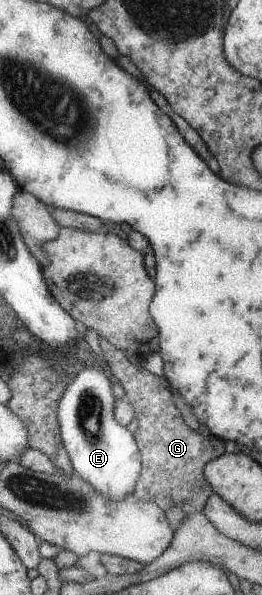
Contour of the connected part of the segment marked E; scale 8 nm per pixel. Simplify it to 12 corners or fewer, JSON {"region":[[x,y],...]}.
{"region":[[92,368],[58,402],[72,469],[108,501],[135,489],[136,439]]}

